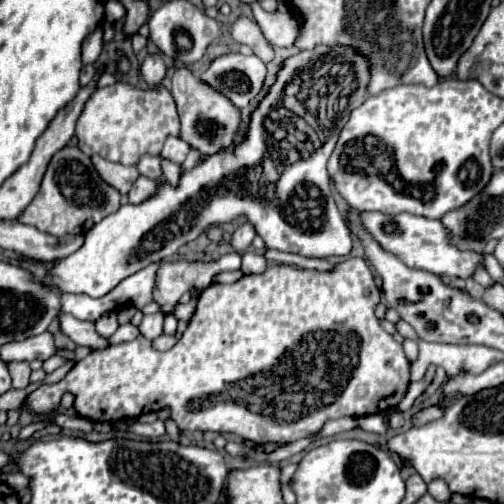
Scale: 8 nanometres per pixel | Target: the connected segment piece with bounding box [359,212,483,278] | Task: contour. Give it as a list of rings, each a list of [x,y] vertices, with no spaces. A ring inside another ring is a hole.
[[[359,212],[359,220],[363,228],[373,236],[379,246],[395,254],[401,262],[405,262],[411,268],[423,268],[431,274],[449,274],[449,276],[459,276],[459,278],[469,278],[479,262],[483,258],[477,252],[461,252],[455,246],[447,242],[447,230],[439,224],[439,220],[429,220],[423,216],[413,216],[413,214],[381,214],[381,212]]]

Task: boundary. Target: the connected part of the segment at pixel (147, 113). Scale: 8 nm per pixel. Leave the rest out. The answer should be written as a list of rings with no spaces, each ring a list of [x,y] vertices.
[[[117,82],[107,88],[97,88],[75,126],[75,136],[79,138],[79,148],[87,154],[99,154],[111,162],[137,164],[139,156],[153,154],[159,156],[165,138],[179,134],[179,116],[171,92],[165,86],[139,90],[131,84]]]

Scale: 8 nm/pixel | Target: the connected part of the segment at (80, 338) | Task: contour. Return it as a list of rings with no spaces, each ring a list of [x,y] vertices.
[[[61,312],[57,316],[59,320],[59,328],[65,336],[69,336],[77,346],[89,346],[93,350],[99,350],[99,348],[105,348],[109,342],[105,338],[101,338],[97,332],[95,332],[95,324],[93,322],[81,322],[77,318],[73,318],[71,314],[65,314]]]

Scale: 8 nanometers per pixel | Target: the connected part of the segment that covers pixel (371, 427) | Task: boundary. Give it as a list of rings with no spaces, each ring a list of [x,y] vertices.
[[[367,414],[359,418],[359,428],[367,430],[367,432],[379,432],[385,434],[387,432],[387,424],[385,424],[385,414]]]

